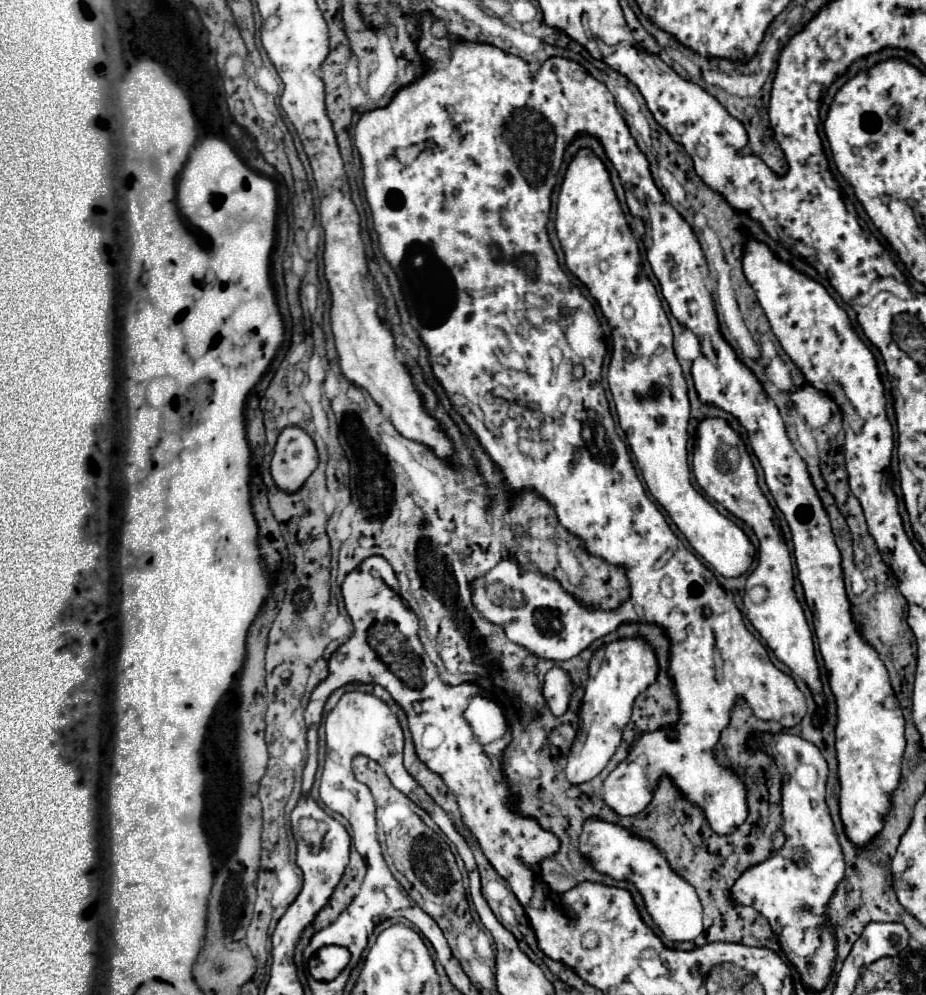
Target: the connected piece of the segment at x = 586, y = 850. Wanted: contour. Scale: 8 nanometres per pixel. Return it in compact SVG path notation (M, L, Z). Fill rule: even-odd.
M593 816L585 820L583 832L579 836L579 852L595 870L615 880L637 882L637 888L645 898L647 912L651 914L653 922L663 930L667 940L695 940L703 932L703 908L695 888L673 872L673 868L667 864L667 858L651 840L639 838L619 824L601 822Z

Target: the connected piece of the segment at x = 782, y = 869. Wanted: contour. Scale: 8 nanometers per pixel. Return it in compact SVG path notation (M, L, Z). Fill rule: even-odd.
M781 732L777 736L775 750L785 760L785 774L789 776L783 782L783 790L781 790L783 792L781 794L781 808L783 808L781 816L783 816L785 844L777 851L777 854L771 854L761 864L749 866L735 880L733 902L739 906L753 906L757 912L761 912L769 920L773 932L785 940L785 952L789 954L793 952L799 956L813 956L815 950L819 948L821 926L827 922L825 918L827 900L831 898L835 886L839 884L845 872L843 852L833 832L833 822L831 822L831 816L825 804L827 762L815 744L795 734ZM803 762L817 766L819 770L817 788L821 788L819 792L799 788L799 784L791 780L795 768Z

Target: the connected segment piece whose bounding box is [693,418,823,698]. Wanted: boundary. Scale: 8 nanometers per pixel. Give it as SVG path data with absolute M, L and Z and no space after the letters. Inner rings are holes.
M709 418L699 424L695 454L693 454L693 472L695 472L697 484L703 486L707 496L715 498L731 514L735 514L745 524L749 524L761 542L759 564L747 578L747 592L753 586L765 586L769 594L767 594L767 600L761 604L753 604L749 594L745 594L745 608L747 608L749 622L755 626L755 630L761 634L761 638L767 642L767 646L775 652L775 656L783 664L787 664L793 670L793 674L797 674L799 678L803 678L807 682L807 686L813 690L815 698L823 698L819 668L817 668L815 650L813 650L813 636L811 636L809 624L805 620L803 608L797 602L795 592L793 592L793 568L791 568L789 550L787 550L779 530L773 524L775 512L769 506L767 498L763 496L763 492L757 484L757 474L755 474L753 462L745 450L745 444L739 438L739 434L725 420Z

